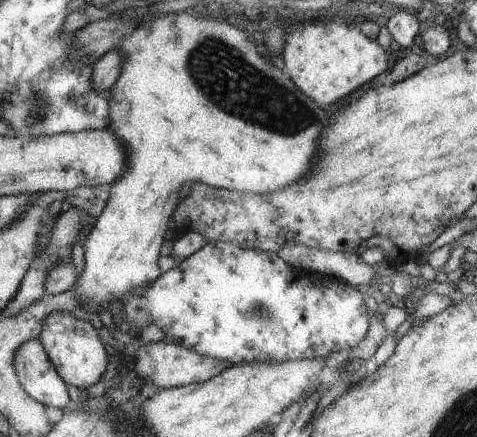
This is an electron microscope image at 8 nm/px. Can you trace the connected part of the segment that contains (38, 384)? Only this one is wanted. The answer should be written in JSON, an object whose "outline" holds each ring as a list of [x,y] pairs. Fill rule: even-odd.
{"outline":[[[38,338],[18,346],[14,366],[24,392],[38,403],[64,411],[73,406],[66,384],[56,373]]]}

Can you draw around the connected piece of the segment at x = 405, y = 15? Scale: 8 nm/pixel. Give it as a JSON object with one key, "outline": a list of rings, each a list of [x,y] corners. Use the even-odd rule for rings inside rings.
{"outline":[[[400,9],[400,12],[394,14],[385,25],[393,42],[402,48],[402,53],[410,50],[423,27],[423,20],[420,15],[404,9]]]}

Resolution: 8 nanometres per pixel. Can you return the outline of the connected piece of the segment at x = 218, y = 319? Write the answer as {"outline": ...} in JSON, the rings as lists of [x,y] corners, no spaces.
{"outline":[[[208,240],[201,250],[179,265],[124,298],[122,306],[130,327],[136,326],[142,331],[144,326],[154,322],[174,343],[232,365],[251,360],[327,358],[330,354],[357,346],[368,333],[370,316],[363,289],[293,268],[276,253],[242,250],[236,243]]]}

